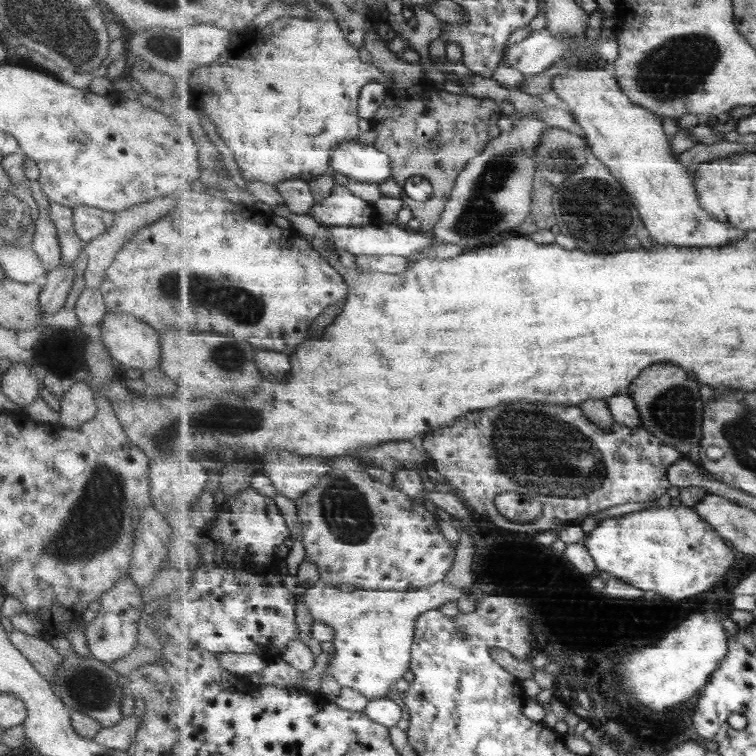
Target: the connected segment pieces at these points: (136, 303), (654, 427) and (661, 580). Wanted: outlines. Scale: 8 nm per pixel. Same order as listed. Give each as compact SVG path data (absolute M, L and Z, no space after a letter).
M213 192L182 194L179 198L181 201L170 214L166 214L158 222L154 222L146 228L140 228L138 232L134 233L132 238L116 253L114 262L106 269L105 278L100 282L99 290L102 292L108 313L131 314L153 326L158 332L176 329L226 334L251 342L258 349L292 355L296 349L300 348L302 342L311 338L311 330L321 314L326 313L332 305L340 301L347 301L350 288L344 281L344 276L328 262L328 257L314 249L312 241L308 241L296 233L296 228L282 228L270 216L266 218L266 213L260 212L257 207L248 208L248 205L234 204L230 199L220 199Z
M656 364L650 366L632 385L631 397L637 402L643 418L643 425L648 431L661 438L668 446L675 446L686 457L695 458L704 438L705 410L707 405L702 400L702 390L696 380L690 380L690 374L674 364Z
M680 504L668 507L651 507L633 513L612 517L599 522L597 527L585 537L588 548L595 558L599 570L608 572L632 586L642 590L656 590L669 600L688 600L698 596L710 588L714 588L722 576L736 562L736 549L726 544L726 538L708 524L702 514L698 514L694 506Z

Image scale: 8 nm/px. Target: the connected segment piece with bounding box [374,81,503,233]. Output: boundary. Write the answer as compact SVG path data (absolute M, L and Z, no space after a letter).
M427 81L408 90L390 89L384 109L380 109L374 118L375 129L379 132L375 145L392 156L393 178L400 186L406 186L406 180L412 176L423 177L432 184L434 192L427 201L416 201L407 195L403 198L414 217L422 223L422 231L434 233L440 225L460 174L503 133L498 126L502 115L498 101L468 94L449 94Z

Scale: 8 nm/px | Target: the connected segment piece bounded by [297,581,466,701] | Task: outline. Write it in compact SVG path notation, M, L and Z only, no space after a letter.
M321 581L297 598L298 602L309 606L318 621L327 622L336 630L336 654L327 668L328 675L332 675L342 688L355 688L372 701L386 698L390 688L412 671L413 647L419 618L431 610L442 608L442 604L457 602L458 598L465 594L463 588L445 584L443 581L418 590L356 589L352 592L340 591L339 587L326 585Z

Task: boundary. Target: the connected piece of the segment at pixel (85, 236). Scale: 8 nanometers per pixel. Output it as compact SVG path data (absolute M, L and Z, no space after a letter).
M78 205L72 212L75 232L84 242L89 243L114 227L116 213L86 205Z

